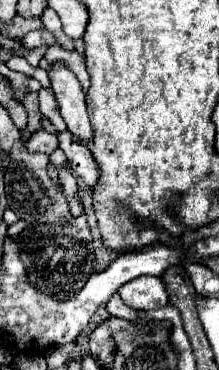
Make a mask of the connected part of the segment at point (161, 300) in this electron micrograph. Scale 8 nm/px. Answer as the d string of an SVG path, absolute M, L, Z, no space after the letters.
M138 276L124 284L118 294L130 308L156 310L168 304L168 294L162 278L158 276Z

